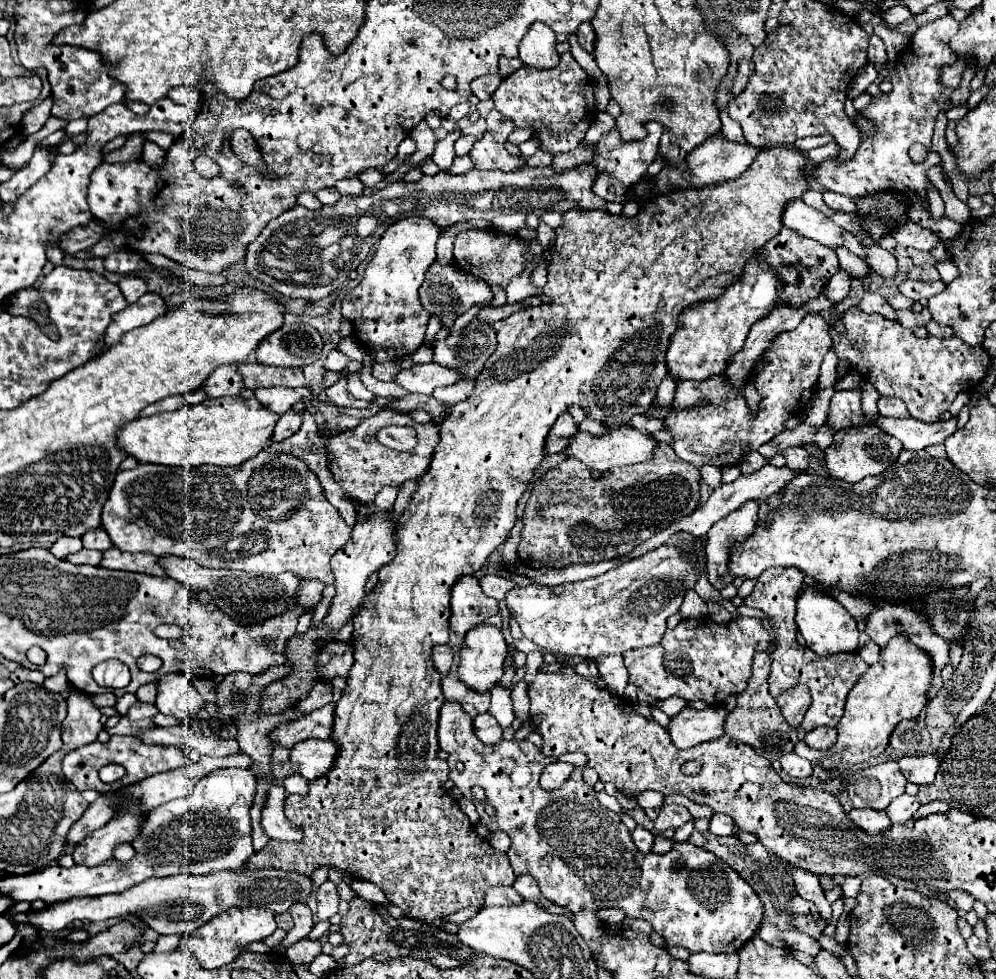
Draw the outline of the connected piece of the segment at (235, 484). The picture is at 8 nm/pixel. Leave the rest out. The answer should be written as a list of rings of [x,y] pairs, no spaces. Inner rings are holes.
[[[265,448],[263,452],[259,452],[253,458],[245,460],[237,468],[161,468],[159,464],[149,464],[149,466],[147,464],[137,464],[133,470],[125,470],[125,472],[119,472],[115,476],[115,484],[111,488],[111,494],[105,502],[105,506],[103,506],[101,520],[103,520],[105,532],[111,536],[113,546],[121,548],[125,552],[149,552],[149,554],[155,554],[155,556],[177,554],[177,556],[183,556],[183,558],[197,560],[197,564],[201,562],[207,568],[245,570],[245,572],[257,572],[261,576],[277,576],[281,572],[293,572],[299,578],[319,578],[325,584],[335,582],[329,562],[331,562],[333,552],[337,552],[337,548],[341,548],[349,540],[349,532],[351,532],[351,528],[339,516],[337,508],[333,508],[327,502],[325,492],[319,484],[319,478],[309,470],[309,466],[293,454],[277,454],[269,448]]]

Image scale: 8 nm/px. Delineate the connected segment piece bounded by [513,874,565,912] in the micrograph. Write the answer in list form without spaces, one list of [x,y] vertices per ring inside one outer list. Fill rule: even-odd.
[[[521,874],[521,876],[517,876],[515,882],[513,882],[513,888],[515,888],[525,900],[533,900],[535,904],[541,904],[543,908],[553,908],[553,912],[565,912],[563,908],[553,906],[549,900],[545,900],[545,896],[541,896],[535,878],[529,876],[529,874]]]

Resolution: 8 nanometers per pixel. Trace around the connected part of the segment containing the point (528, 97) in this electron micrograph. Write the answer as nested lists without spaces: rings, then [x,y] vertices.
[[[571,52],[561,54],[559,64],[549,70],[521,66],[517,72],[501,80],[499,88],[493,94],[493,102],[495,108],[501,110],[505,118],[513,120],[517,128],[529,126],[539,142],[539,148],[549,154],[569,152],[577,148],[597,114],[591,78],[577,64]]]

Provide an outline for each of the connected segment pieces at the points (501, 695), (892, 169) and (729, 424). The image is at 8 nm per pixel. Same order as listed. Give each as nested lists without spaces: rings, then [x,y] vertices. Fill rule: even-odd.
[[[507,668],[503,678],[501,678],[501,686],[495,686],[491,690],[491,708],[489,712],[497,718],[497,722],[501,724],[501,728],[507,728],[511,726],[511,722],[515,720],[515,714],[513,714],[513,704],[511,704],[511,690],[507,690],[507,684],[509,684],[509,678],[513,676],[513,668]]]
[[[943,16],[937,18],[925,26],[921,26],[909,40],[909,46],[901,54],[901,58],[893,64],[891,72],[891,84],[893,90],[889,94],[877,94],[871,98],[871,102],[861,110],[861,116],[867,118],[869,122],[875,122],[877,132],[865,138],[855,154],[853,160],[845,164],[837,164],[837,158],[825,160],[815,172],[815,180],[823,184],[825,188],[845,194],[849,198],[861,198],[869,196],[881,190],[895,190],[901,194],[917,194],[917,198],[909,198],[909,208],[907,216],[919,224],[921,228],[931,230],[937,234],[941,240],[949,240],[961,232],[961,224],[949,220],[947,216],[943,218],[933,218],[929,212],[929,200],[927,200],[927,186],[929,186],[929,176],[927,170],[931,166],[941,166],[941,156],[933,150],[929,150],[929,156],[923,164],[913,164],[907,150],[911,144],[921,142],[927,148],[931,148],[931,136],[933,136],[933,124],[939,112],[947,112],[949,108],[963,106],[969,98],[969,82],[975,76],[975,56],[967,56],[967,68],[963,72],[961,86],[957,90],[945,90],[939,84],[939,74],[943,64],[957,62],[957,52],[949,46],[949,40],[957,34],[959,22],[953,16]]]
[[[809,314],[793,332],[777,336],[777,344],[773,344],[773,348],[769,348],[769,352],[763,356],[769,360],[769,364],[761,368],[757,376],[753,376],[753,382],[763,398],[761,410],[755,418],[749,414],[743,390],[737,392],[735,388],[729,388],[723,374],[713,376],[713,380],[705,380],[705,384],[693,384],[691,380],[679,384],[673,402],[681,404],[681,408],[677,408],[673,416],[665,418],[669,432],[675,436],[673,450],[677,456],[685,462],[691,462],[695,468],[701,468],[703,464],[717,468],[737,466],[749,448],[757,450],[761,444],[769,442],[773,436],[785,430],[787,418],[809,408],[823,356],[831,350],[831,346],[833,340],[829,336],[829,322],[825,322],[821,314]],[[803,358],[809,358],[811,364],[801,366]]]

